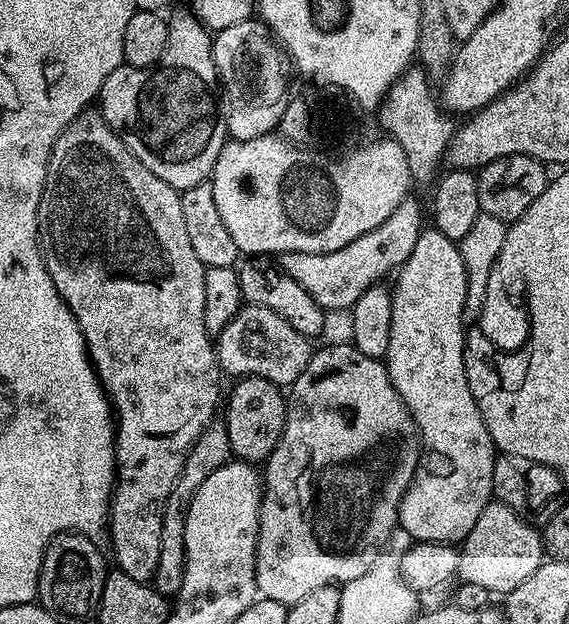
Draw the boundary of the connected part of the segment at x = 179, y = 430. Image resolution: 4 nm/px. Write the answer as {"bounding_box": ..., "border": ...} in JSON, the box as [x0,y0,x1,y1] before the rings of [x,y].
{"bounding_box":[38,109,220,584],"border":[[[87,109],[60,133],[56,145],[50,154],[50,168],[46,174],[46,187],[42,190],[38,206],[38,241],[42,244],[42,260],[52,277],[52,285],[60,293],[60,297],[68,305],[68,309],[76,317],[80,325],[80,333],[86,342],[86,351],[93,365],[106,397],[110,401],[112,414],[116,420],[114,429],[114,466],[116,478],[110,496],[110,522],[108,524],[108,547],[114,550],[117,570],[123,571],[134,581],[149,584],[153,580],[156,565],[160,561],[160,541],[162,540],[162,513],[166,499],[172,493],[174,481],[184,469],[188,453],[203,431],[215,418],[214,410],[219,410],[218,375],[220,368],[215,344],[204,329],[204,281],[206,268],[196,257],[192,249],[192,241],[188,238],[188,229],[184,225],[184,209],[182,196],[168,181],[160,181],[140,157],[136,157],[128,149],[128,145],[102,120],[97,110]]]}

